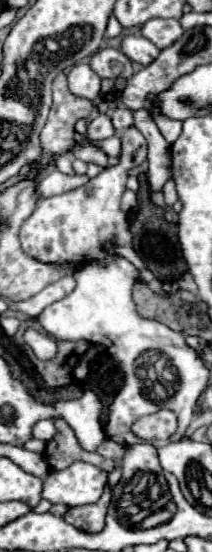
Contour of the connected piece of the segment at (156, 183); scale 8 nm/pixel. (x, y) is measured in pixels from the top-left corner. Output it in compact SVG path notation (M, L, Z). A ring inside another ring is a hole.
M146 110L134 112L134 120L136 120L136 128L144 134L144 138L150 144L150 154L148 154L148 182L150 182L150 192L158 192L158 190L162 190L162 186L172 176L170 144L162 138L160 130L150 120L150 116L148 116Z

